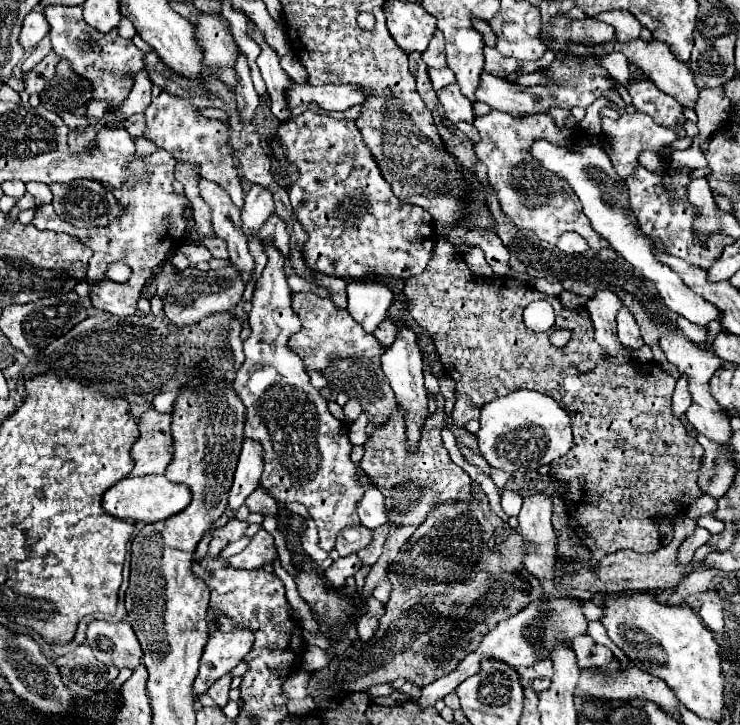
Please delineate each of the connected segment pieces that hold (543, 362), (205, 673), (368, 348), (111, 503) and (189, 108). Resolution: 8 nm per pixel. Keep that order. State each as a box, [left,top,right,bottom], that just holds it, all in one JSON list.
[[403,239,703,561],[193,621,251,693],[289,293,383,371],[103,475,191,523],[145,89,245,209]]

